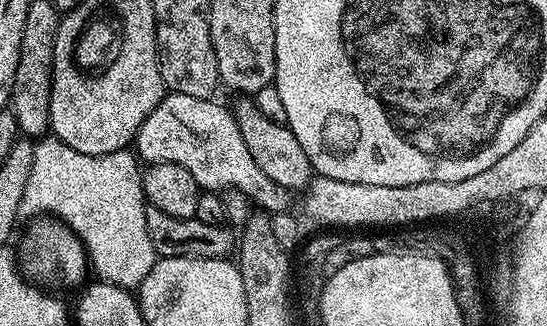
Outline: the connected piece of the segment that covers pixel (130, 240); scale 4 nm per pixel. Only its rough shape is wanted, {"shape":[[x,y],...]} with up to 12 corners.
{"shape":[[39,139],[19,217],[59,216],[99,281],[160,259],[139,157]]}

